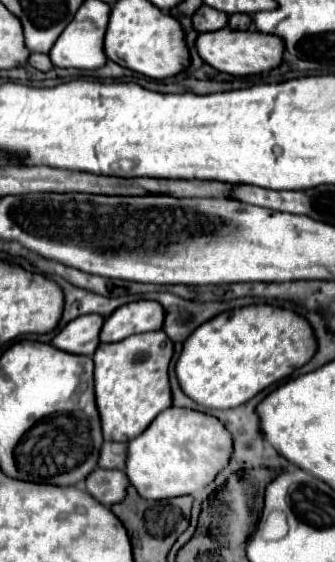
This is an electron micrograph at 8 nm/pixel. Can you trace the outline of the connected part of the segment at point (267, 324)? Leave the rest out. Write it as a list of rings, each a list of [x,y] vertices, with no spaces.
[[[246,305],[224,311],[198,327],[184,343],[176,375],[182,391],[198,405],[230,409],[250,401],[262,389],[306,365],[316,347],[314,329],[304,317],[282,307]]]

